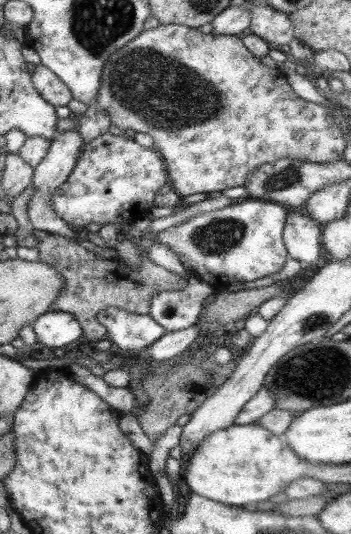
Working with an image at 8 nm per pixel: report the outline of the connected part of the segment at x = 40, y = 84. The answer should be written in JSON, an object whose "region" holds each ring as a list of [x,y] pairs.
{"region":[[[44,65],[36,66],[31,77],[38,94],[55,108],[64,107],[64,105],[68,105],[73,100],[72,93],[68,90],[68,87]]]}

